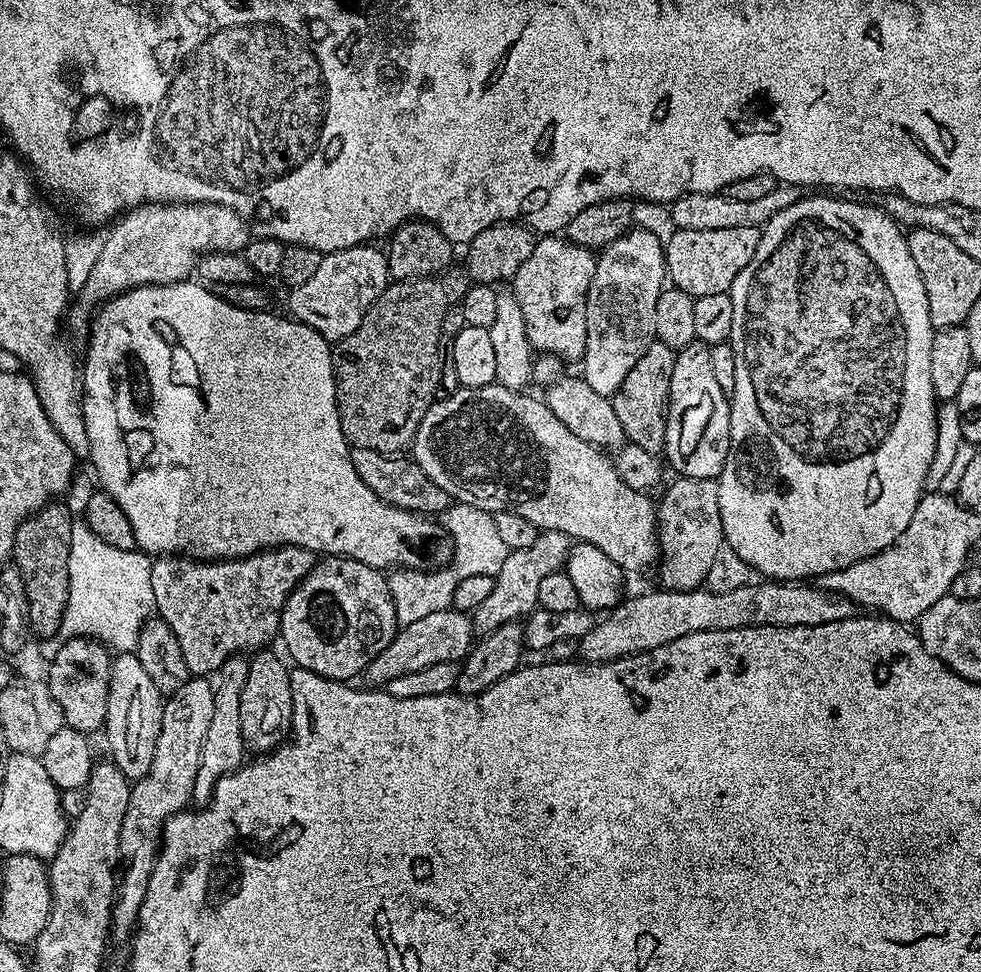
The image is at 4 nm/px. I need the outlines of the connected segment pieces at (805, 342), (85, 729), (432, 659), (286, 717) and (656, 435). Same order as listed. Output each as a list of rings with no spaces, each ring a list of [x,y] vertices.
[[[812,194],[812,197],[801,198],[794,202],[794,206],[786,206],[786,210],[778,210],[774,218],[770,218],[763,225],[758,242],[758,250],[754,250],[754,258],[734,278],[732,283],[731,298],[734,302],[734,326],[732,327],[732,339],[730,341],[734,350],[734,390],[730,393],[730,446],[728,457],[718,477],[720,489],[718,490],[718,506],[722,514],[722,530],[727,547],[732,547],[732,552],[744,564],[749,564],[756,572],[761,572],[761,577],[769,581],[779,582],[808,582],[813,578],[819,578],[830,574],[834,570],[842,570],[846,566],[854,566],[854,562],[862,562],[862,558],[870,558],[886,546],[890,546],[910,526],[910,518],[914,518],[914,510],[918,506],[924,489],[924,479],[927,468],[935,454],[936,438],[936,411],[938,399],[930,378],[930,346],[934,329],[930,322],[930,306],[926,302],[926,286],[922,286],[922,274],[918,274],[918,266],[914,266],[914,258],[910,258],[910,246],[907,235],[902,231],[901,225],[897,224],[883,207],[871,208],[868,204],[858,204],[854,200],[835,200],[832,194]]]
[[[76,636],[57,647],[56,656],[47,665],[46,679],[50,694],[54,694],[54,702],[58,702],[62,710],[65,725],[85,734],[99,733],[103,729],[112,662],[109,649],[99,640],[87,636]]]
[[[456,609],[431,613],[420,621],[403,625],[391,643],[376,655],[362,673],[365,685],[370,688],[387,687],[390,680],[429,668],[434,664],[458,662],[465,659],[473,647],[476,638],[471,617]]]
[[[260,650],[248,660],[246,686],[242,686],[241,721],[245,749],[252,754],[267,754],[280,747],[292,726],[292,695],[290,694],[289,665],[279,660],[272,650]]]
[[[659,342],[652,343],[646,354],[642,354],[642,358],[634,362],[630,374],[626,374],[626,382],[622,382],[615,396],[611,397],[614,414],[618,414],[618,422],[622,422],[625,441],[634,446],[642,446],[642,450],[650,450],[650,454],[655,456],[664,452],[670,374],[674,374],[675,361],[676,352],[670,346]]]

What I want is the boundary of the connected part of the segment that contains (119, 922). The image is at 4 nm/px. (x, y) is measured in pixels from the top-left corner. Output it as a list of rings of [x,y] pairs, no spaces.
[[[162,718],[154,762],[150,764],[150,770],[132,784],[130,806],[126,806],[126,814],[122,818],[120,851],[126,857],[126,863],[118,880],[118,895],[112,909],[113,929],[135,929],[150,876],[156,865],[162,826],[171,816],[185,811],[192,804],[194,778],[198,778],[198,766],[202,762],[202,742],[206,738],[208,727],[210,718]]]

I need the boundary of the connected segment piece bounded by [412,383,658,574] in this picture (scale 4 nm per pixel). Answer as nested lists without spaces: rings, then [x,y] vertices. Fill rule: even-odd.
[[[494,383],[484,387],[461,388],[433,401],[416,431],[412,447],[413,460],[442,490],[445,490],[449,499],[455,503],[472,505],[476,509],[491,513],[513,512],[514,514],[522,514],[522,518],[534,522],[534,526],[538,526],[545,532],[561,532],[573,541],[598,546],[598,550],[602,550],[602,554],[606,554],[606,558],[618,562],[618,566],[626,574],[644,572],[651,564],[653,567],[658,560],[658,525],[656,523],[657,505],[654,500],[651,500],[651,495],[626,486],[626,482],[622,482],[622,478],[618,474],[615,463],[609,457],[607,460],[604,457],[607,455],[601,449],[595,448],[590,442],[582,442],[582,438],[578,438],[578,434],[566,430],[566,426],[562,426],[562,422],[558,422],[558,418],[550,410],[547,401],[538,400],[528,395],[529,393],[512,391],[508,387]]]

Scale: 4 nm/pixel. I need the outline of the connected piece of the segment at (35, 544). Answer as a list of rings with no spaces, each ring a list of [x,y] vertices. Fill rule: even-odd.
[[[64,502],[40,508],[18,526],[16,545],[12,547],[15,567],[26,582],[26,602],[30,602],[30,622],[37,637],[55,637],[64,617],[70,590],[70,534],[74,517]]]

